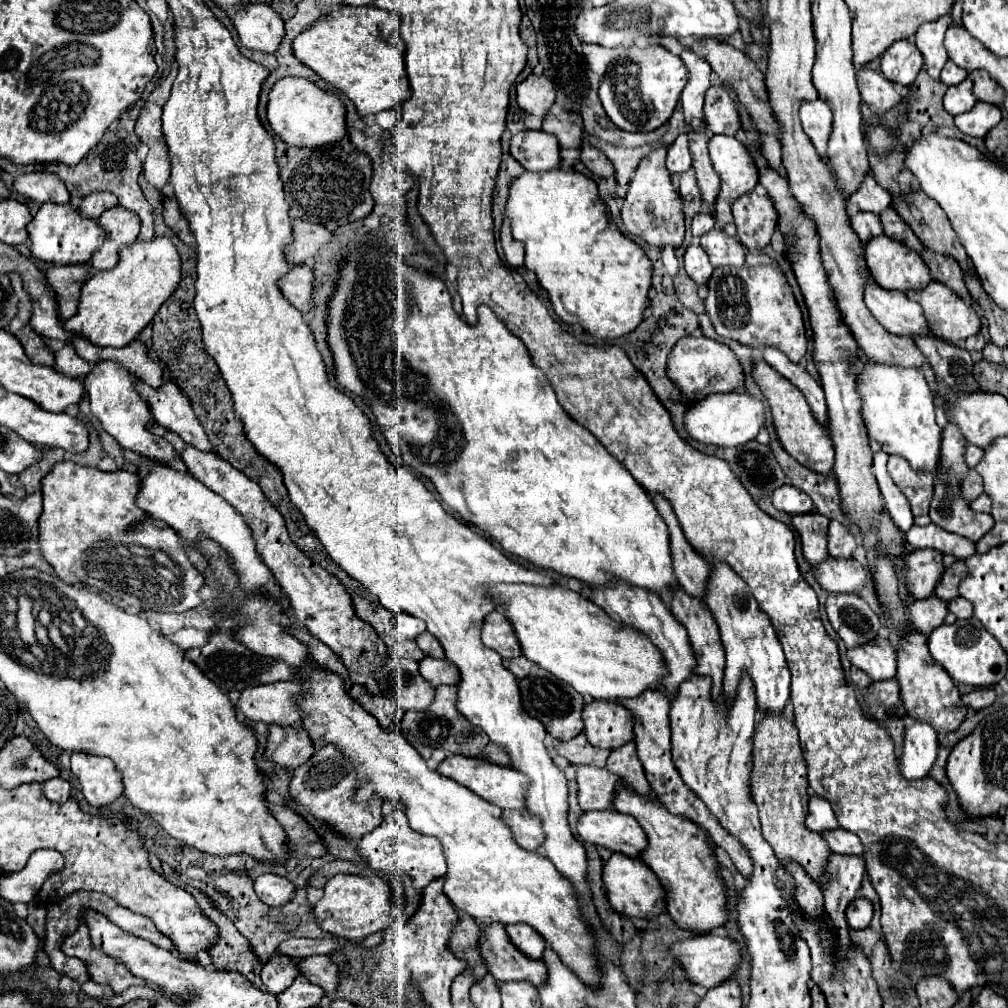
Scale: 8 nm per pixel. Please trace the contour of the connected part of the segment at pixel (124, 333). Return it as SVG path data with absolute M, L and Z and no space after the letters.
M154 236L146 242L122 246L120 260L112 270L94 272L82 288L78 314L64 326L86 336L96 346L126 346L154 318L158 308L176 292L182 280L182 260L172 238Z

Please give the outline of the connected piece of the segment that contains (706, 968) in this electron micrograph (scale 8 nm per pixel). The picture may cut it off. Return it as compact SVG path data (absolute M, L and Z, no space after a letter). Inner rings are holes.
M696 936L684 942L676 942L670 948L670 954L684 966L688 980L706 988L714 988L716 984L722 984L724 980L732 978L732 974L738 970L740 960L742 960L742 950L740 944L732 938L720 938L720 936Z

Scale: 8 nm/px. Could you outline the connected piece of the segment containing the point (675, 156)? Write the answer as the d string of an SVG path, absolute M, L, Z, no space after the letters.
M682 132L674 140L674 144L668 148L666 168L674 174L674 172L686 172L690 170L690 166L692 166L692 158L690 158L690 148L688 148L688 134Z

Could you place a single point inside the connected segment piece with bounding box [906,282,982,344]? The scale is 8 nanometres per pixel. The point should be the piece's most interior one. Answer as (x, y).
(950, 317)

